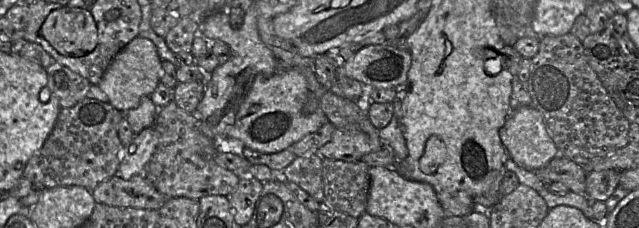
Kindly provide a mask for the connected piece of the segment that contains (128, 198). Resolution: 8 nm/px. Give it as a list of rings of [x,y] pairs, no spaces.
[[[145,174],[128,180],[115,175],[98,184],[91,192],[96,203],[114,207],[159,210],[168,200]]]

